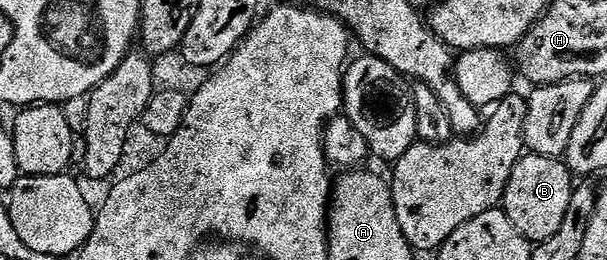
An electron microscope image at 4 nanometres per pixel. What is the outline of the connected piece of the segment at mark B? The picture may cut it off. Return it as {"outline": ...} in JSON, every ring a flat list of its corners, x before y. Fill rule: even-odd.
{"outline":[[524,154,509,178,501,207,525,239,538,242,553,238,565,219,565,210,569,210,572,187,573,173,562,159]]}

